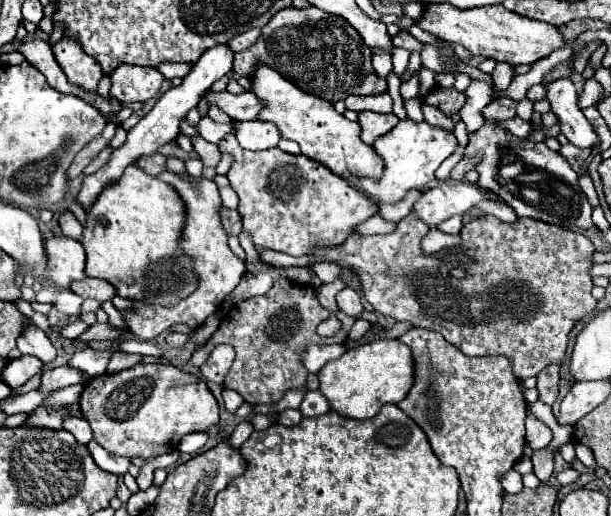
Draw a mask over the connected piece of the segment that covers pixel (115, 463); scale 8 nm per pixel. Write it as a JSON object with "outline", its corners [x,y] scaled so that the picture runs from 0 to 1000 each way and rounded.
{"outline":[[[149,855],[142,866],[146,866],[155,897],[159,897],[165,909],[172,909],[172,913],[178,913],[178,917],[188,917],[188,921],[205,921],[205,917],[208,917],[211,901],[214,901],[214,890],[185,882],[185,878],[178,878],[175,870],[169,870],[169,866],[165,866],[162,859],[155,859],[155,855]]]}

